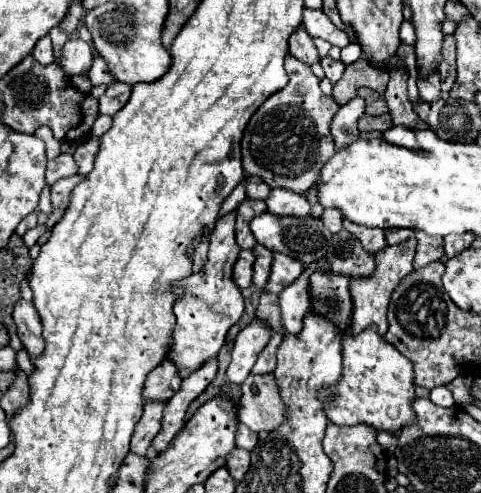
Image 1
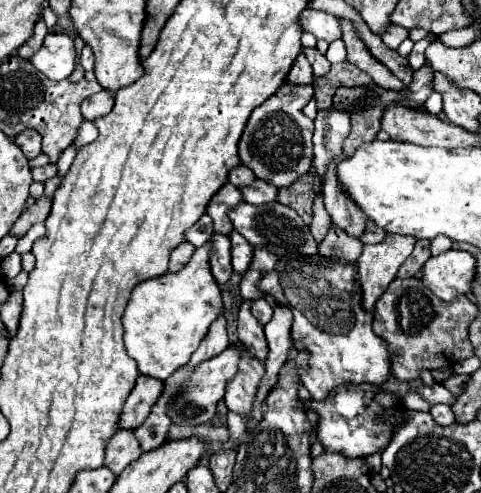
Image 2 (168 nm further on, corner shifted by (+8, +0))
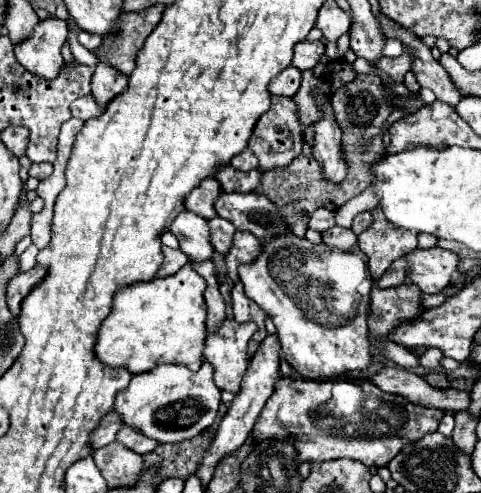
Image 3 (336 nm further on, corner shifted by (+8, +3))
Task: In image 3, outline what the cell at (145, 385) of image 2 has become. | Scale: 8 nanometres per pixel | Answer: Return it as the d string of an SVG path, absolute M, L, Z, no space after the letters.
M108 412L96 430L92 430L92 436L88 440L88 444L92 444L92 450L98 450L102 446L108 446L110 442L116 440L116 432L122 428L124 424L120 422L120 416L116 416L116 412Z

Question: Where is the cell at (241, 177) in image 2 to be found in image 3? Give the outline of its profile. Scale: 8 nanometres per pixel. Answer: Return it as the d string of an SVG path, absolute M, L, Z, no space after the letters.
M244 148L244 152L240 152L240 156L234 156L230 160L230 164L242 172L248 172L248 170L254 170L258 168L258 160L254 156L254 152L250 152L250 148Z

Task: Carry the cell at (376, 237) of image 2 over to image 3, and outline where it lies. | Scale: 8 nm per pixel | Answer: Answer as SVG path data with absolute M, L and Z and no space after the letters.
M360 212L360 214L354 218L352 232L358 236L358 234L360 234L360 232L364 232L370 224L372 224L372 214L370 214L370 212Z

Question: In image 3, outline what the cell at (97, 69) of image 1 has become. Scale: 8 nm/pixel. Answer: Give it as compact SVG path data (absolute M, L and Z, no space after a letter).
M80 32L80 34L78 34L78 42L80 42L84 48L88 48L90 52L94 52L94 50L102 44L102 38L100 38L100 36L92 36L92 34L88 34L88 32Z

